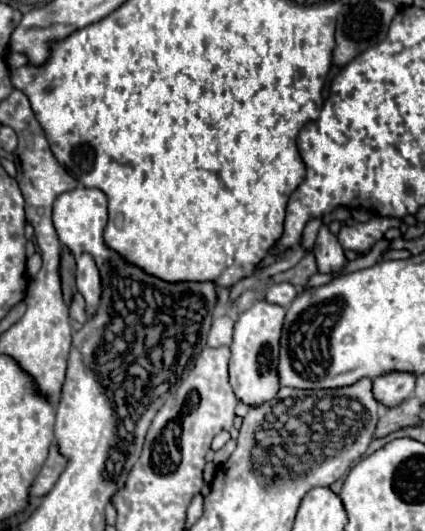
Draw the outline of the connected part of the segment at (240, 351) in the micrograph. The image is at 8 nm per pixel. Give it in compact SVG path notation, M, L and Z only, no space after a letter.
M263 297L257 299L249 309L239 313L239 319L235 321L233 327L233 343L231 343L231 361L229 361L229 381L231 387L241 403L249 403L251 407L261 405L265 401L271 401L277 391L279 391L279 377L277 377L277 357L279 357L279 337L281 337L281 327L283 327L283 317L285 309L281 305L269 303Z

